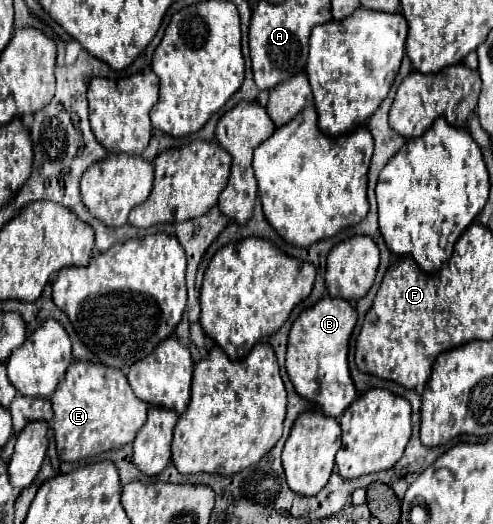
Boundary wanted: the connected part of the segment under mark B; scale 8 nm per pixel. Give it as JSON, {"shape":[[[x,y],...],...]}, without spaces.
{"shape":[[[324,297],[314,307],[298,315],[288,335],[286,371],[296,393],[308,401],[314,401],[324,415],[334,419],[340,419],[358,395],[348,369],[348,341],[356,321],[358,313],[346,299]]]}

